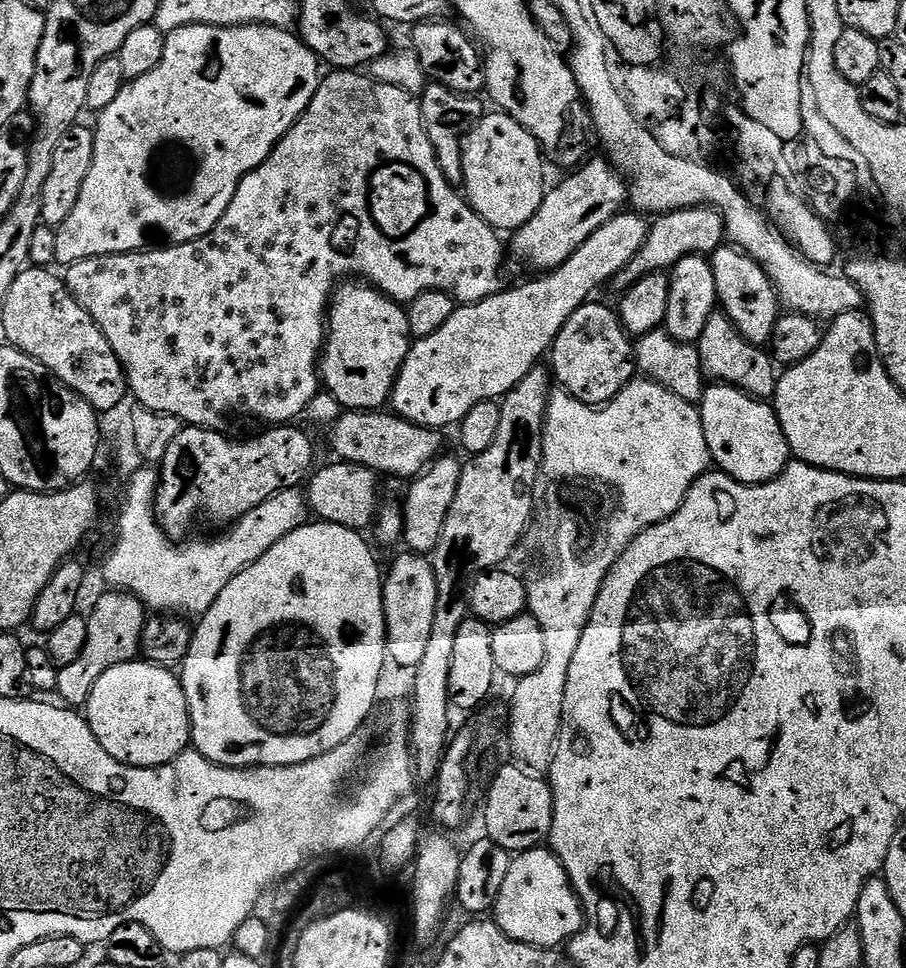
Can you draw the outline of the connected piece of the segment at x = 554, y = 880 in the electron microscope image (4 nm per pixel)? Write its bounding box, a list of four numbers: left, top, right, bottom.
[494,846,586,950]

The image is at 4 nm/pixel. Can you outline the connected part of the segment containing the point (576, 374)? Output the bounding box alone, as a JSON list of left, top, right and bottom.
[550,302,637,406]

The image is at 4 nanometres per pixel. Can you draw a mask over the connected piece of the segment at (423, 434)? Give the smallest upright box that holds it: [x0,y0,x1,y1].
[330,410,441,482]

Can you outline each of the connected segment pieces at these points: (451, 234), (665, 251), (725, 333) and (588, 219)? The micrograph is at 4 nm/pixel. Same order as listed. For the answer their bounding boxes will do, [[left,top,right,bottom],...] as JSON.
[[66,70,506,429],[615,208,725,290],[695,311,778,401],[511,158,629,274]]

